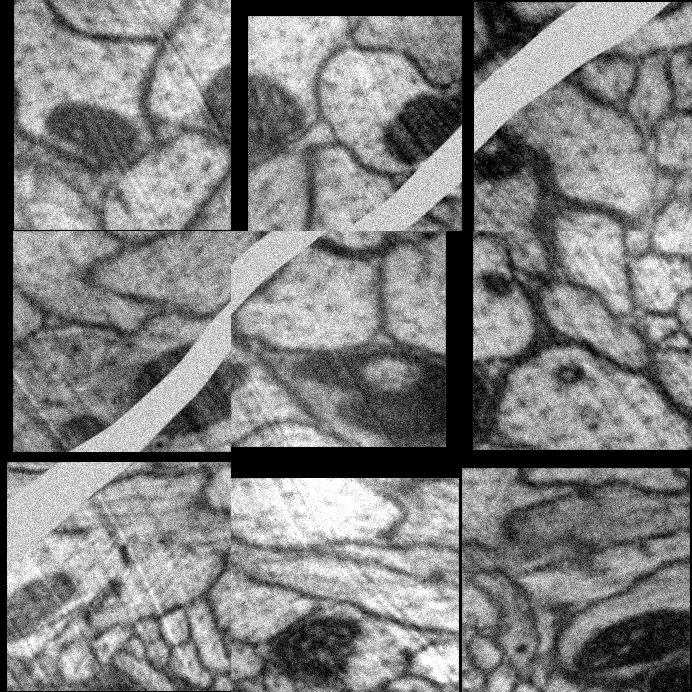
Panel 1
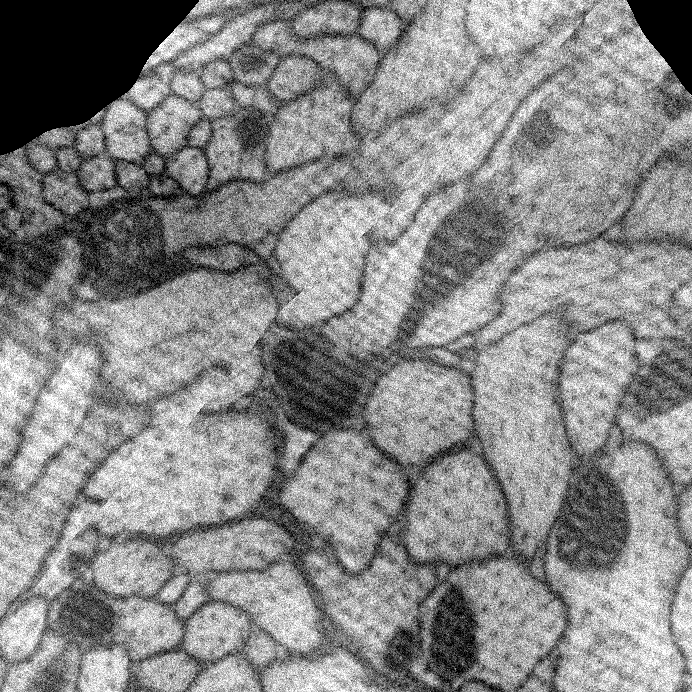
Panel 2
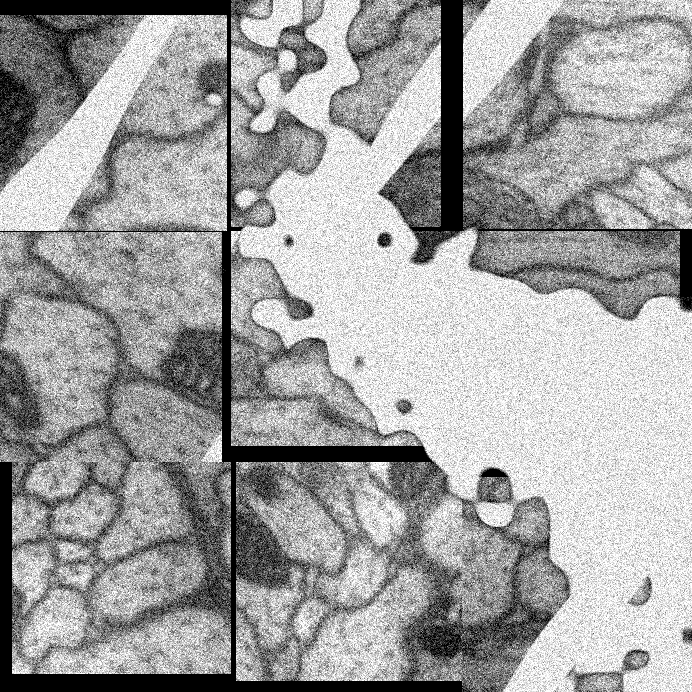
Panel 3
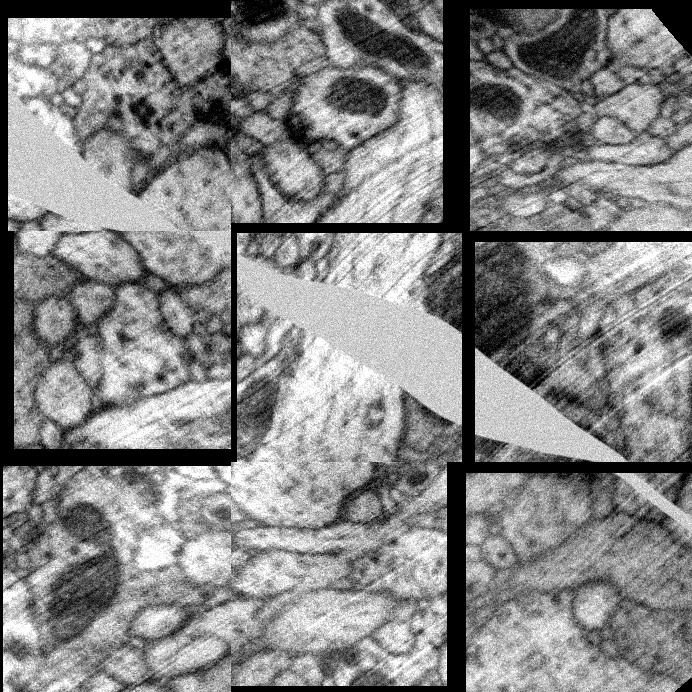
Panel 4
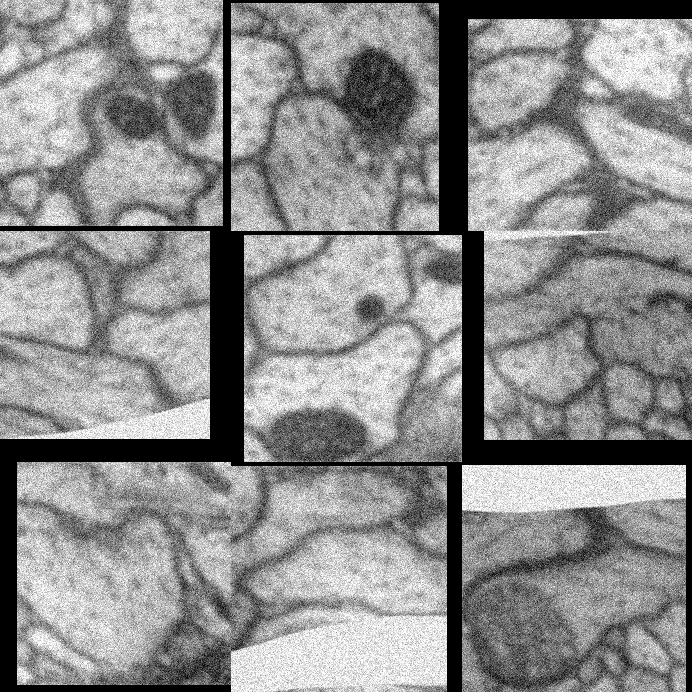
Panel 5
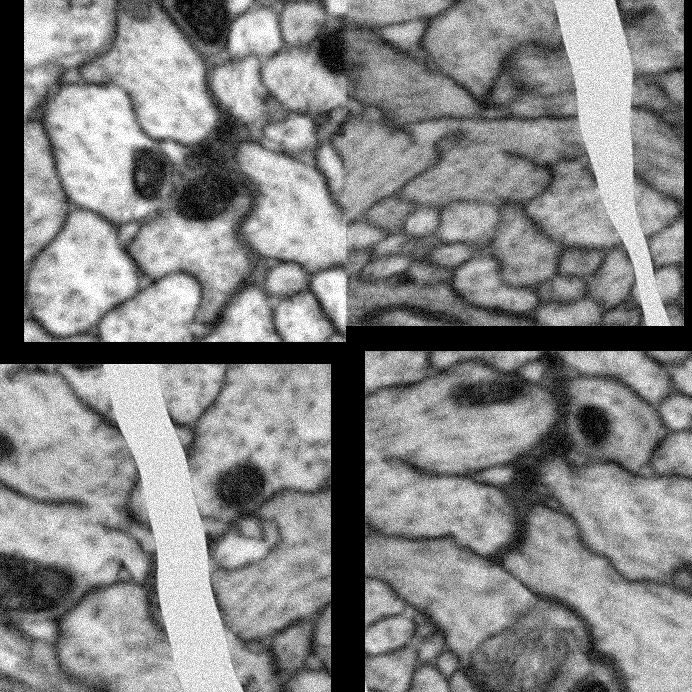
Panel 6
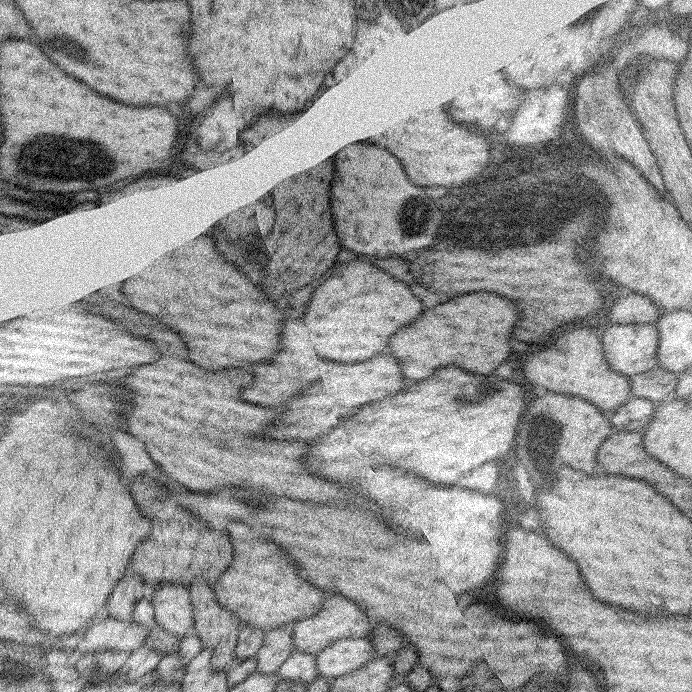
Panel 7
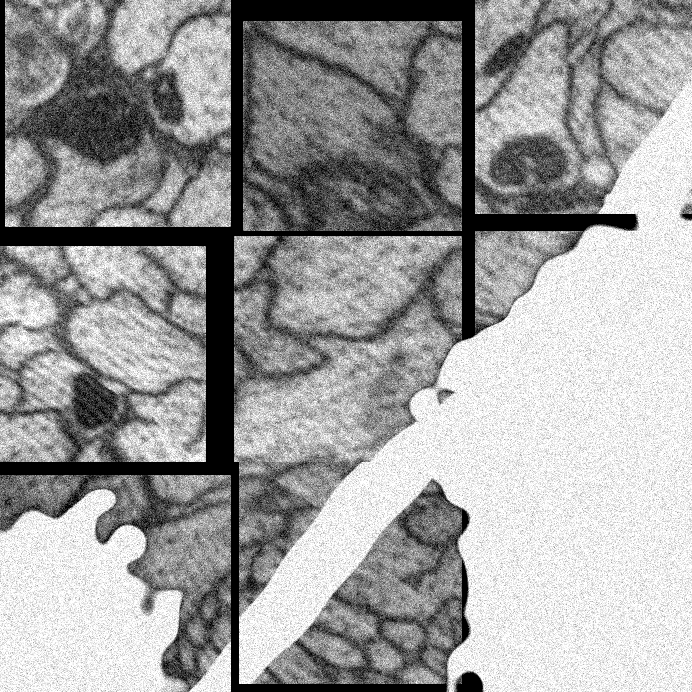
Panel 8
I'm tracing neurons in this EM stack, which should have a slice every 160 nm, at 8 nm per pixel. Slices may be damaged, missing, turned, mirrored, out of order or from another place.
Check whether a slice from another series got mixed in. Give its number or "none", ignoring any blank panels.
4

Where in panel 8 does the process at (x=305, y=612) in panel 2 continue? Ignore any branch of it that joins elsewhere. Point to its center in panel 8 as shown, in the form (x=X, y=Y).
(x=26, y=304)

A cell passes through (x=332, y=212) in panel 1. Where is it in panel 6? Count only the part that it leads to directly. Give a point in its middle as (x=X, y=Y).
(x=74, y=284)

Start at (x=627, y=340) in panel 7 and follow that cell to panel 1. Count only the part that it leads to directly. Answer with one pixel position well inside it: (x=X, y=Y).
(x=657, y=282)

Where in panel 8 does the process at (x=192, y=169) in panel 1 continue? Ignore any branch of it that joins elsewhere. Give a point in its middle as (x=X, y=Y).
(x=342, y=275)

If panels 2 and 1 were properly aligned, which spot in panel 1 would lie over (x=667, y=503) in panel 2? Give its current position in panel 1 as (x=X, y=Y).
(x=189, y=45)

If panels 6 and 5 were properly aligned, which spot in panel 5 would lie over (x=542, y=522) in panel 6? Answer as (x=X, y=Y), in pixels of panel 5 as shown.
(x=545, y=218)

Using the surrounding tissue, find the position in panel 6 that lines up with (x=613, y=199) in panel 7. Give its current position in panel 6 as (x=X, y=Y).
(x=290, y=199)

